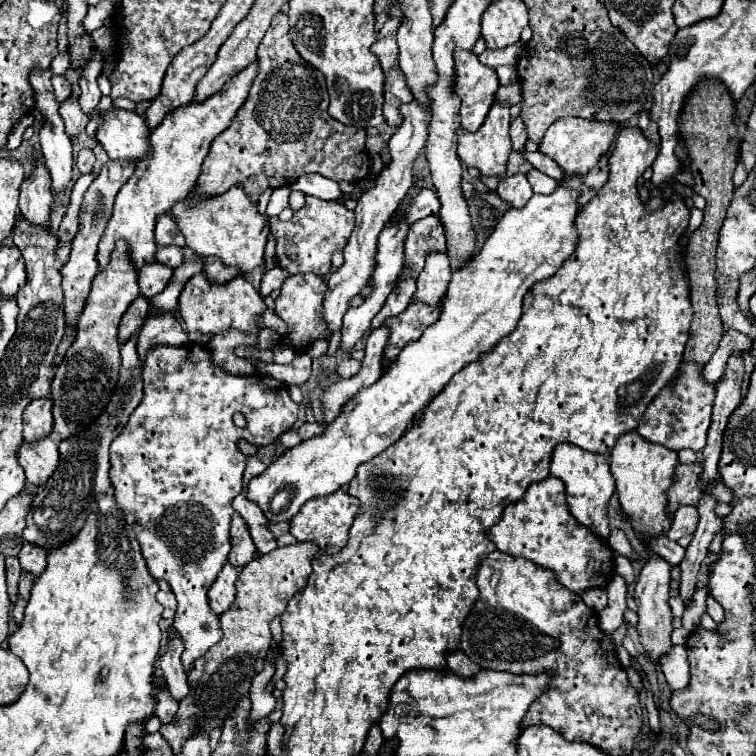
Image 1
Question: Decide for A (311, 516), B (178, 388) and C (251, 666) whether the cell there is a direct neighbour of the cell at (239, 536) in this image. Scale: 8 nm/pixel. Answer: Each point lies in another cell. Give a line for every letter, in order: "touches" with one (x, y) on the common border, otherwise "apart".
A: apart
B: touches (230, 537)
C: touches (246, 564)

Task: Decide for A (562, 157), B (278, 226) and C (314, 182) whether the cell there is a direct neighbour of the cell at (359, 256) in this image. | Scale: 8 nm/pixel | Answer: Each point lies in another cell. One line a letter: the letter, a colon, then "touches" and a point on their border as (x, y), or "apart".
A: apart
B: touches (351, 231)
C: apart

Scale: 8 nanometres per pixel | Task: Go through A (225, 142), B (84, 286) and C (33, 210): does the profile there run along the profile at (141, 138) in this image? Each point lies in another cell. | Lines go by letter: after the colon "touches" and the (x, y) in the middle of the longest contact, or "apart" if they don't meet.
A: apart
B: touches (123, 160)
C: apart

